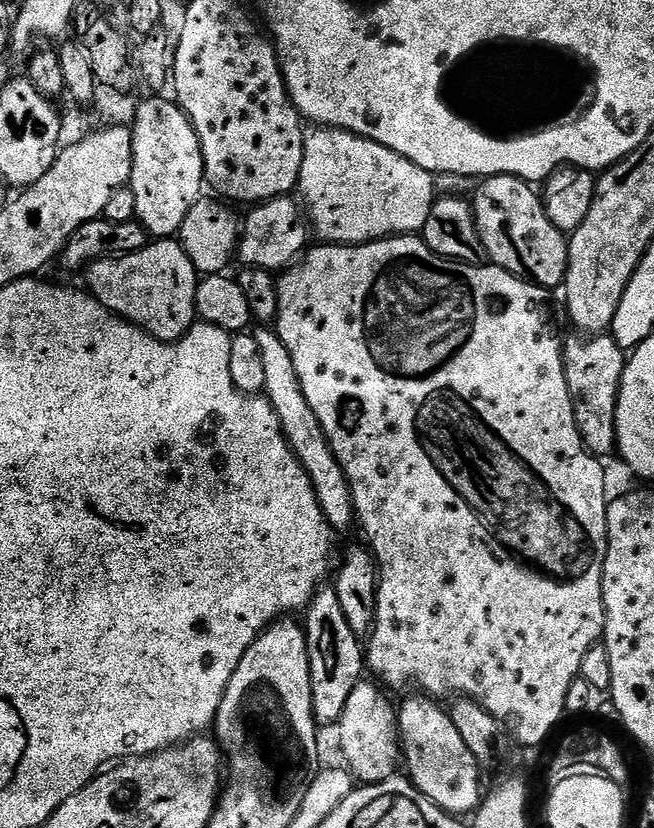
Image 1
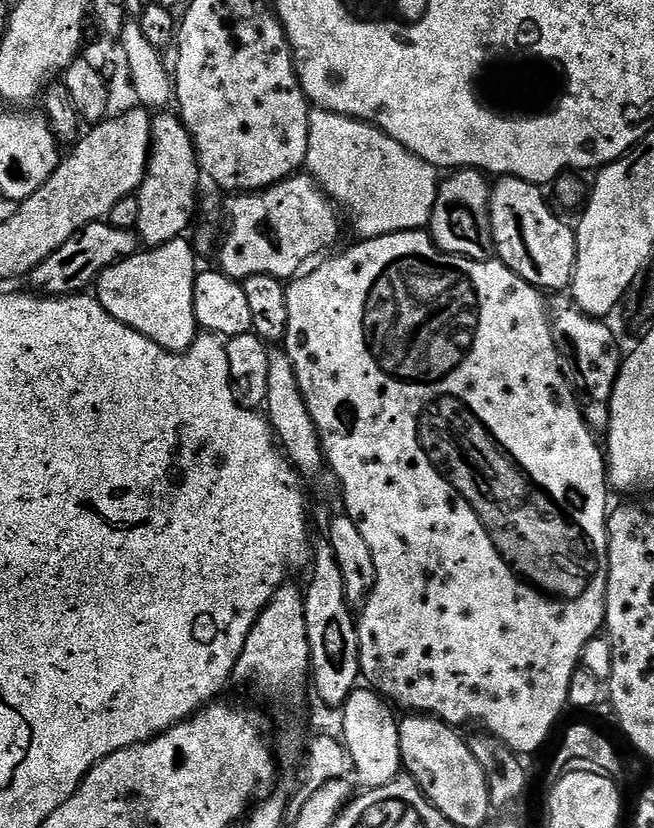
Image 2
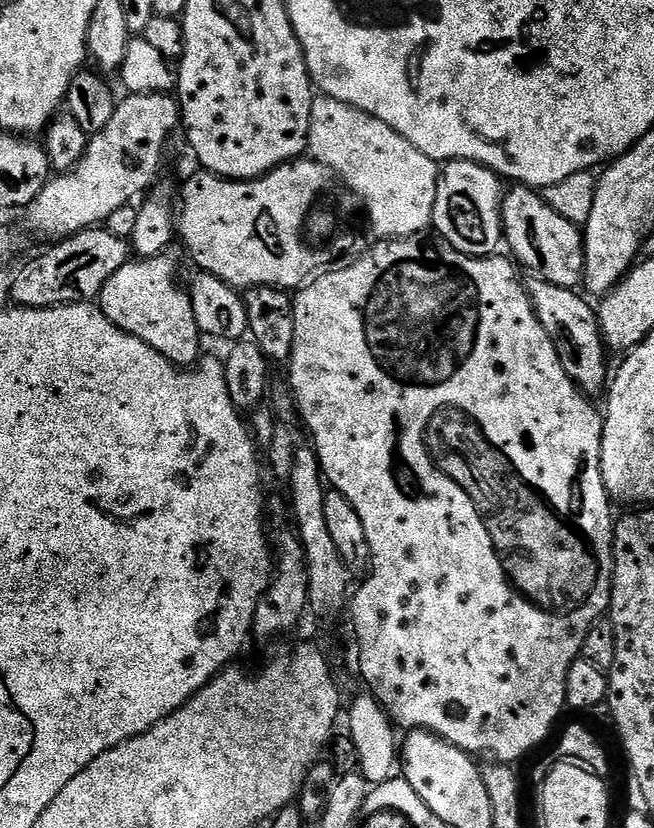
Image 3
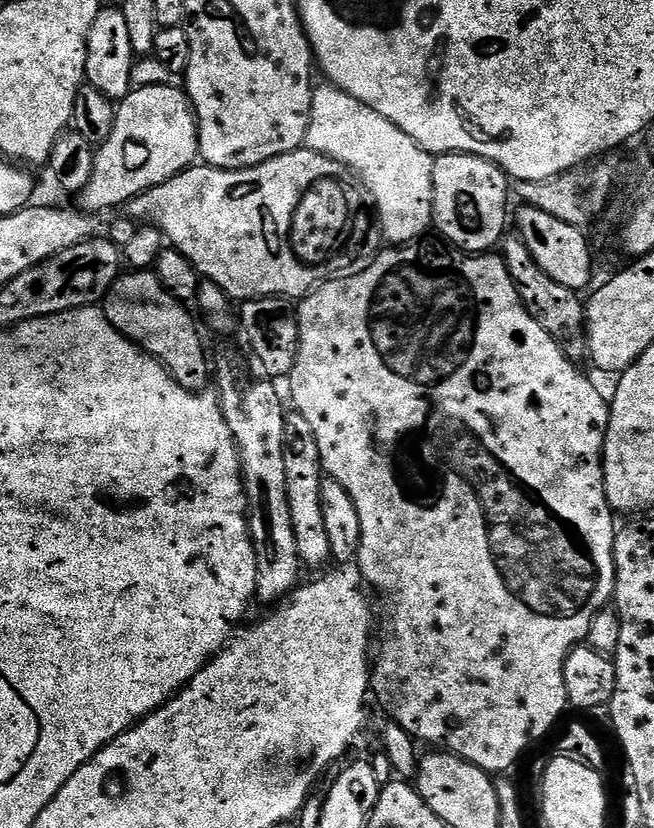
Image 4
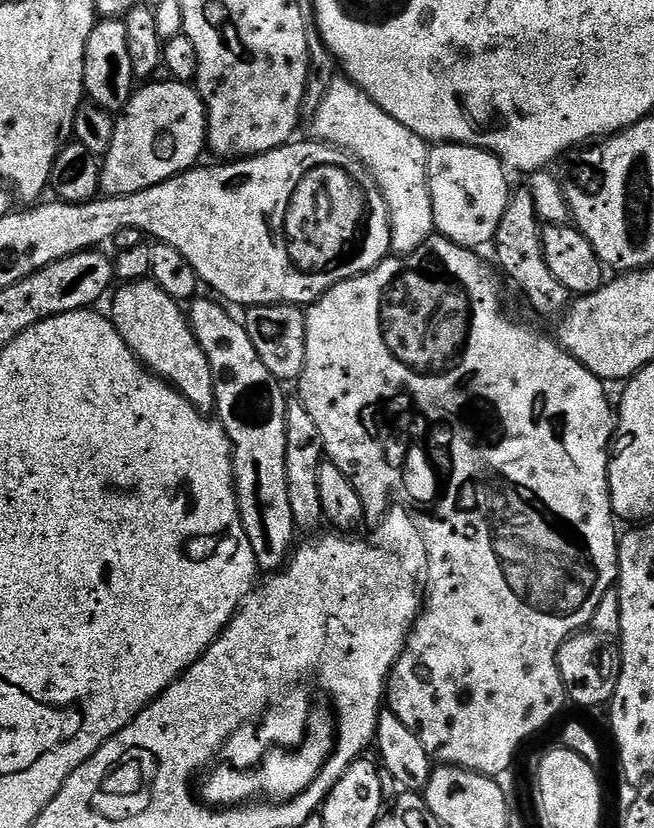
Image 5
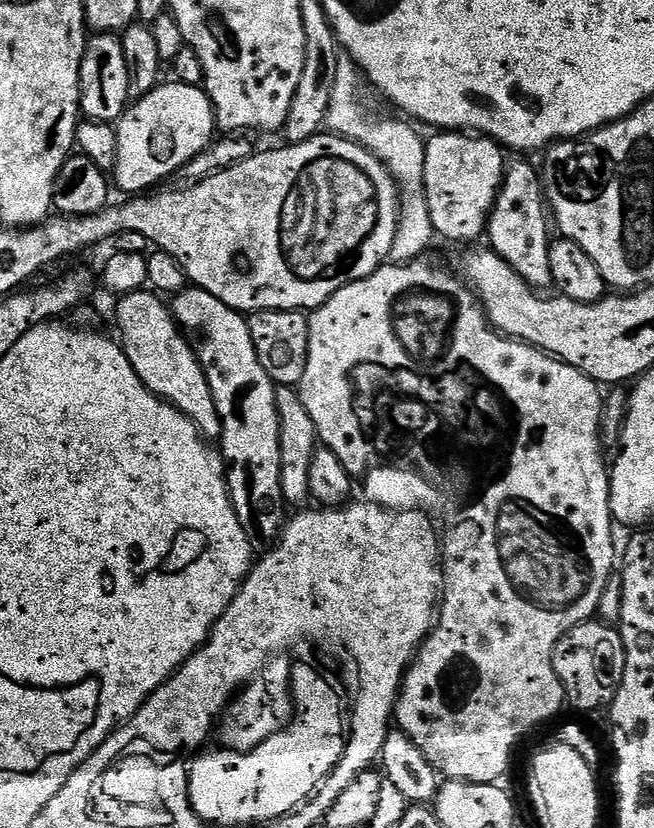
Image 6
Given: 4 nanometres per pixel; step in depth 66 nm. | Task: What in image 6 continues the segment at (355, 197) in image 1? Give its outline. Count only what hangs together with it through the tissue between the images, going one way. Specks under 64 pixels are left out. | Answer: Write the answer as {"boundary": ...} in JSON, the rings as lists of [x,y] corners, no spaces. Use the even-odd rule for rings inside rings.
{"boundary":[[[346,50],[341,51],[340,61],[338,62],[338,78],[334,81],[334,94],[330,98],[330,110],[328,111],[327,131],[334,136],[341,136],[343,140],[354,142],[358,146],[362,146],[370,154],[374,154],[374,158],[378,158],[386,166],[386,170],[396,179],[396,186],[400,190],[400,221],[398,222],[398,230],[394,234],[394,246],[390,257],[391,263],[409,264],[412,260],[419,260],[425,255],[424,252],[432,244],[432,236],[437,235],[436,227],[430,222],[430,206],[426,202],[426,194],[424,193],[424,167],[426,166],[426,154],[424,146],[425,137],[419,136],[411,123],[400,120],[375,120],[370,113],[364,109],[364,104],[360,101],[360,80],[362,84],[362,76],[356,66],[356,61],[352,55]]]}

